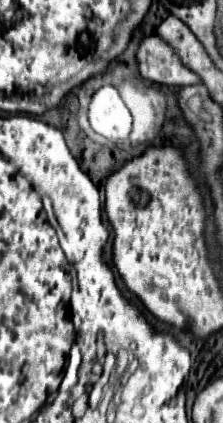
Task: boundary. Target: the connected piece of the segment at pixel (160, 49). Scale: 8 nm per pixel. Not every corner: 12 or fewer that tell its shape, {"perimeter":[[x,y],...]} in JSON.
{"perimeter":[[156,34],[138,50],[140,74],[172,86],[200,84]]}

